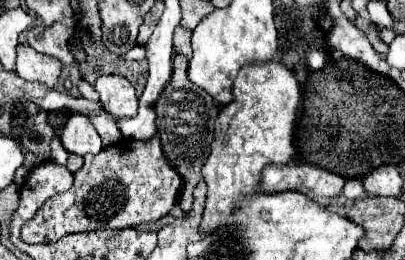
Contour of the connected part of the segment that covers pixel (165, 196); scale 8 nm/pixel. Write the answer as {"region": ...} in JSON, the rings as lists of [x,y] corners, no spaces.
{"region":[[[158,134],[146,142],[120,140],[114,146],[104,146],[98,154],[84,156],[84,166],[74,174],[74,186],[68,192],[58,194],[56,198],[50,198],[38,210],[36,218],[24,224],[22,238],[24,242],[44,244],[44,242],[56,242],[64,234],[72,234],[72,232],[84,232],[84,230],[96,230],[96,228],[120,230],[120,228],[134,228],[138,224],[156,222],[158,218],[166,216],[170,208],[176,204],[180,186],[182,186],[182,178],[176,170],[172,170],[172,166],[168,166],[168,160],[164,158],[160,148]]]}

